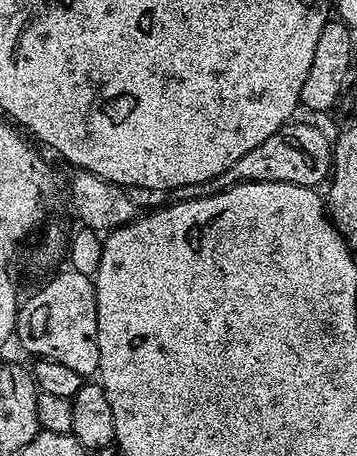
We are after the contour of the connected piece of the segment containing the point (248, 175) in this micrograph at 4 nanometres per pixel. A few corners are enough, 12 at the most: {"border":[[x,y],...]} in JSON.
{"border":[[291,120],[232,168],[169,191],[212,196],[241,182],[321,187],[331,139]]}

